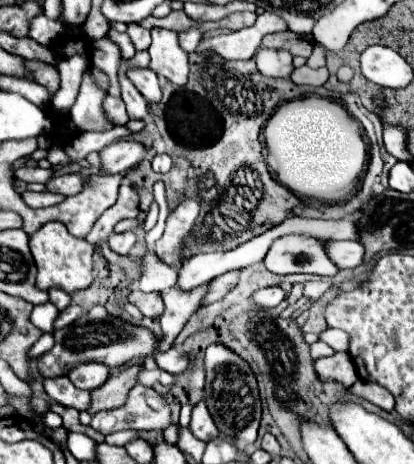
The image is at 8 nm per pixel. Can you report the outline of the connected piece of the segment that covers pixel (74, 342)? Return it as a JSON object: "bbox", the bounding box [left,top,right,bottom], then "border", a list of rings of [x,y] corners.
{"bbox":[36,305,190,377],"border":[[[102,305],[92,307],[88,313],[78,317],[72,325],[60,331],[54,331],[54,339],[56,339],[56,345],[36,359],[38,371],[42,377],[62,377],[62,375],[68,375],[74,367],[82,363],[90,363],[90,361],[104,363],[108,367],[122,367],[130,363],[132,359],[144,361],[146,357],[152,357],[160,369],[172,375],[184,373],[190,363],[188,355],[184,351],[178,351],[174,345],[168,351],[158,351],[160,339],[148,327],[122,321],[120,317],[110,315]]]}

